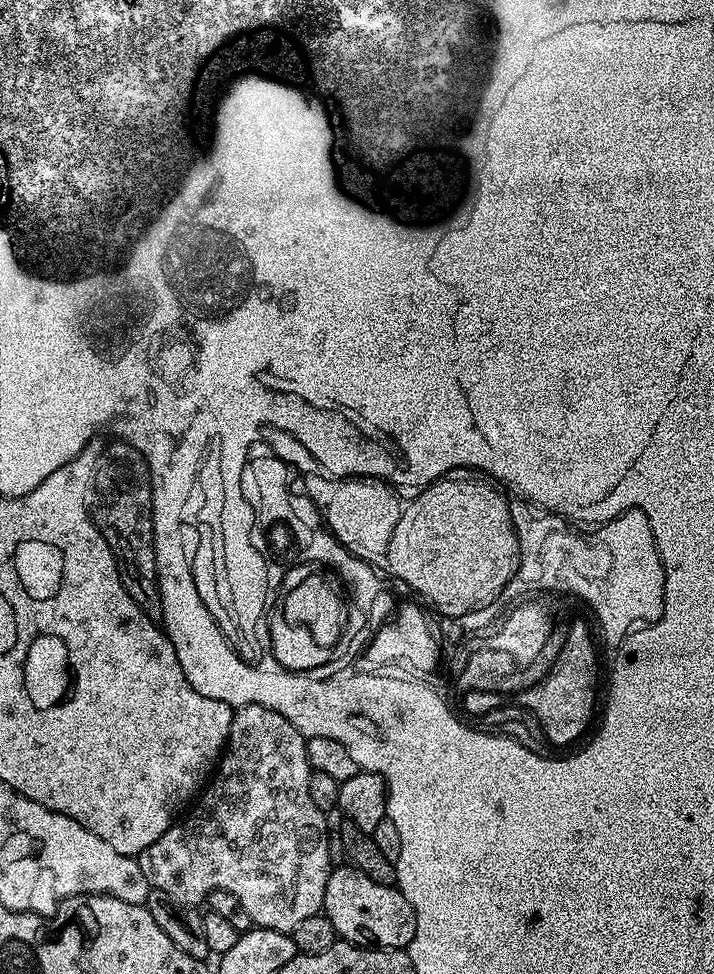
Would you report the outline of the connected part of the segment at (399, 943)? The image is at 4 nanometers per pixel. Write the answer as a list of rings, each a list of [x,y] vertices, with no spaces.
[[[354,866],[333,867],[328,874],[323,915],[334,922],[337,937],[361,948],[402,948],[414,938],[416,919],[410,902],[400,889],[391,884],[379,884]]]

